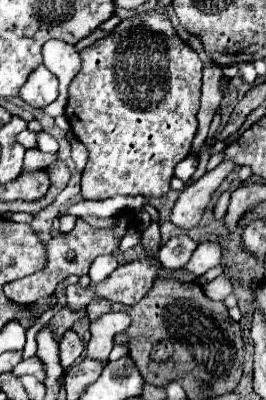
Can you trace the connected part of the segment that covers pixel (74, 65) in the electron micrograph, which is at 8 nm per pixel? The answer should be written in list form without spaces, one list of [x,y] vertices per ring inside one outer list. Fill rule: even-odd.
[[[58,39],[44,43],[42,53],[44,53],[44,65],[60,81],[60,95],[50,107],[44,109],[44,113],[48,113],[50,117],[58,117],[58,115],[64,115],[64,109],[66,109],[68,85],[74,79],[74,75],[80,71],[80,55],[74,49],[74,45],[58,41]]]

